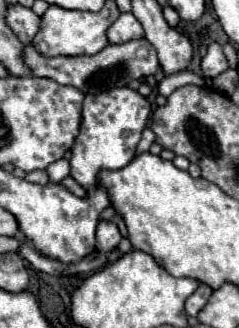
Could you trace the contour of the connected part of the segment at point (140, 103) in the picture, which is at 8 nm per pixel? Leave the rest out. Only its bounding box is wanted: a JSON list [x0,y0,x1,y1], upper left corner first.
[70,86,151,188]

